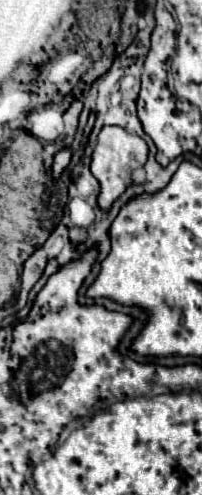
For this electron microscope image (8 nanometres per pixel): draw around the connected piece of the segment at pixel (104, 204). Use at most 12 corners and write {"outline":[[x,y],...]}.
{"outline":[[104,126],[91,156],[99,209],[133,185],[148,145],[119,126]]}

